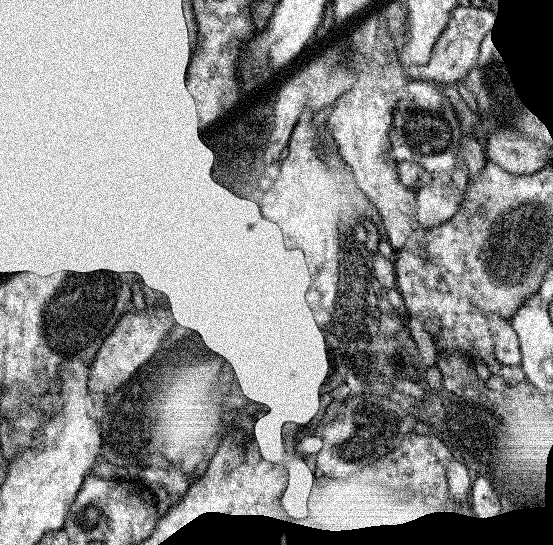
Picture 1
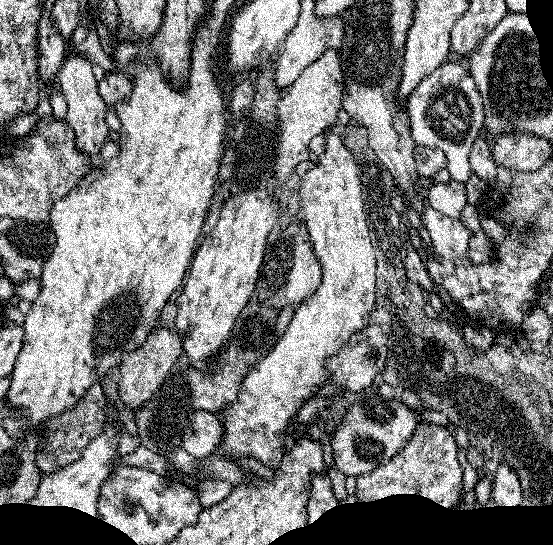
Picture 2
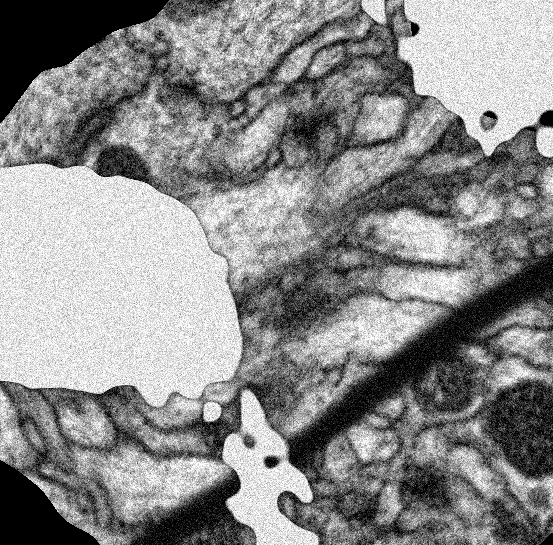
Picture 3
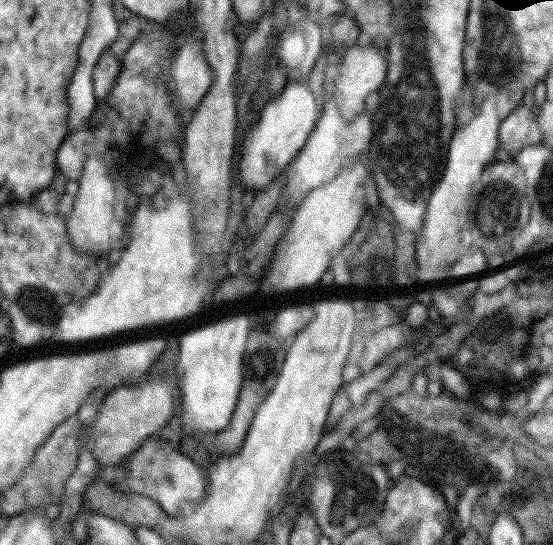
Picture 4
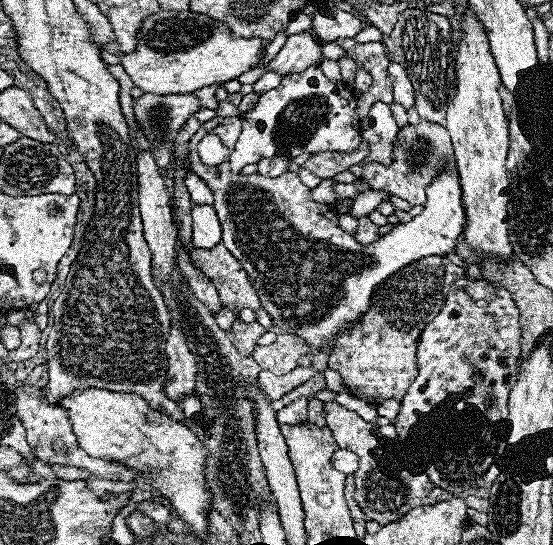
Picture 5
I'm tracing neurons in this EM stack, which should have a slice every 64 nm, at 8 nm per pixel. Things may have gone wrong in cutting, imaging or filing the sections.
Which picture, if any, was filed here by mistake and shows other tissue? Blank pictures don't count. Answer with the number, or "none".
5

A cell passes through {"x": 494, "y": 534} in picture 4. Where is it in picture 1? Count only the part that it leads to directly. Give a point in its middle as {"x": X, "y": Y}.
{"x": 486, "y": 505}

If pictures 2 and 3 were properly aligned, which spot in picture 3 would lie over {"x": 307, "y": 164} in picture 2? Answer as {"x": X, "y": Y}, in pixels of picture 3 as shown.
{"x": 329, "y": 364}

